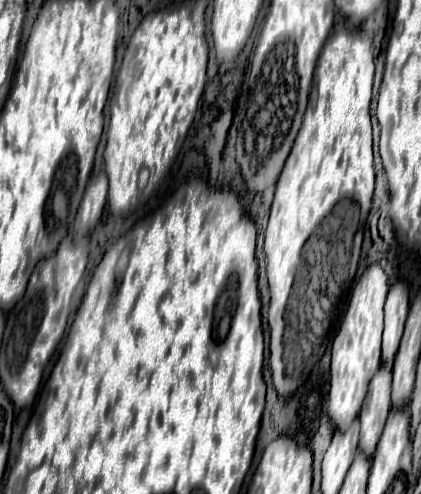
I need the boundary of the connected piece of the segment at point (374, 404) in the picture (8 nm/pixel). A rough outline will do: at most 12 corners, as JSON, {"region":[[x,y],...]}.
{"region":[[392,369],[372,377],[360,413],[360,451],[372,459],[390,413]]}

